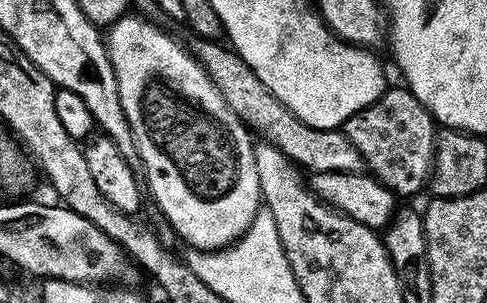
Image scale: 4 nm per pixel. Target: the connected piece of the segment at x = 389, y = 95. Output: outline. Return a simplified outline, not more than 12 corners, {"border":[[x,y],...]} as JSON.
{"border":[[391,86],[344,124],[394,192],[430,182],[436,120]]}

